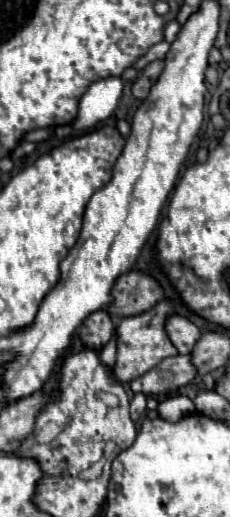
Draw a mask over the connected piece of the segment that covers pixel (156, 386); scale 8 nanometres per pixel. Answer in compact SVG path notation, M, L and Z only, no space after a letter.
M174 355L162 359L154 369L146 371L130 383L132 393L164 395L190 383L196 377L196 369L190 363L190 355Z

